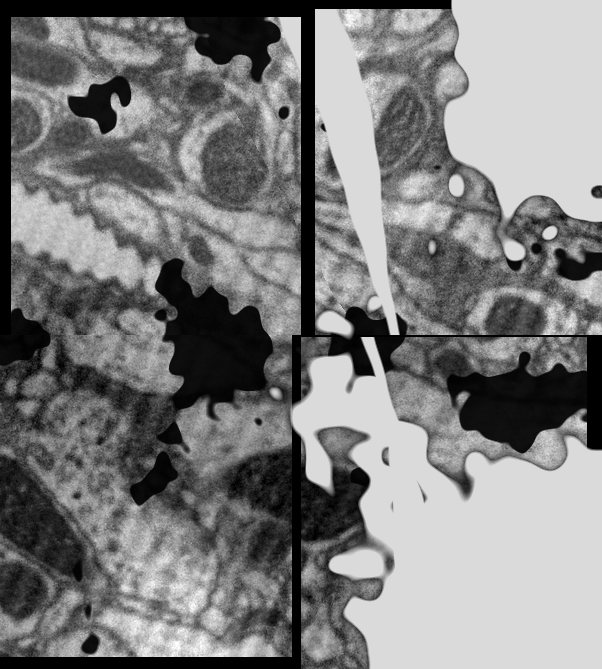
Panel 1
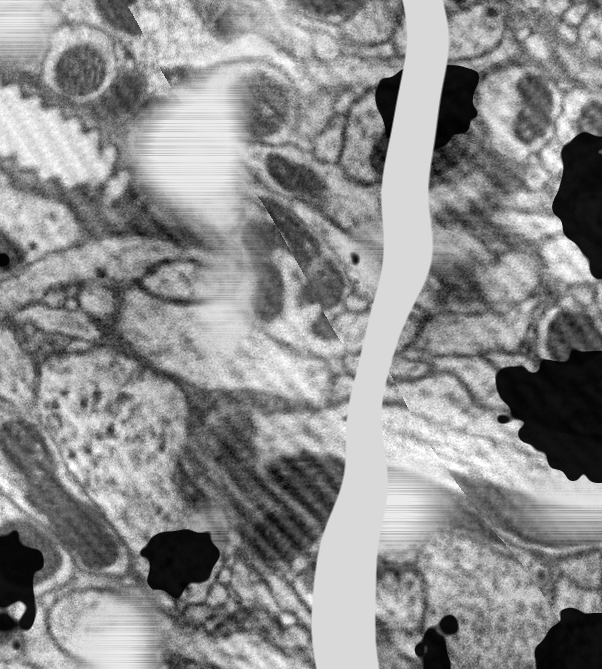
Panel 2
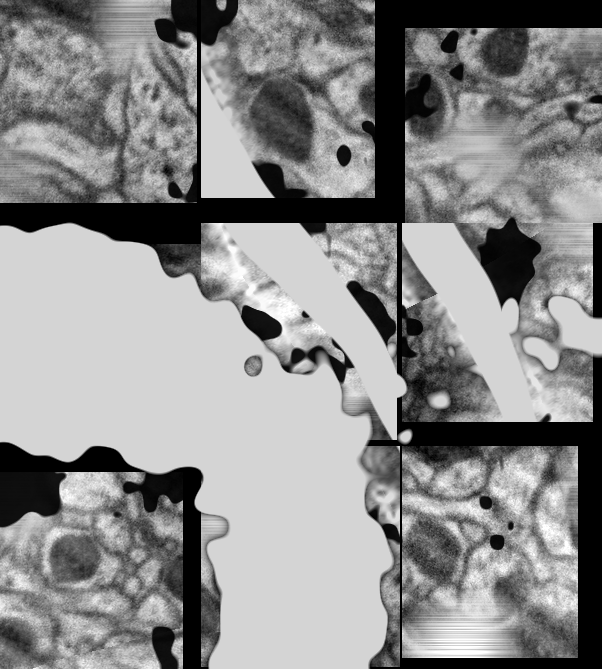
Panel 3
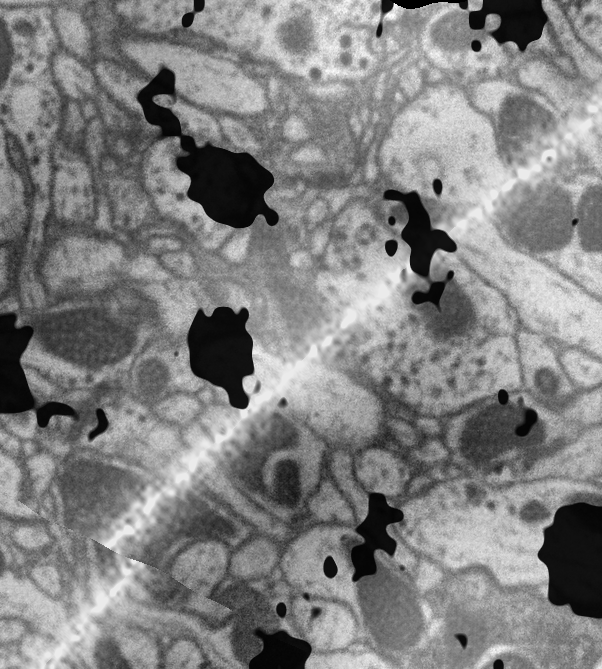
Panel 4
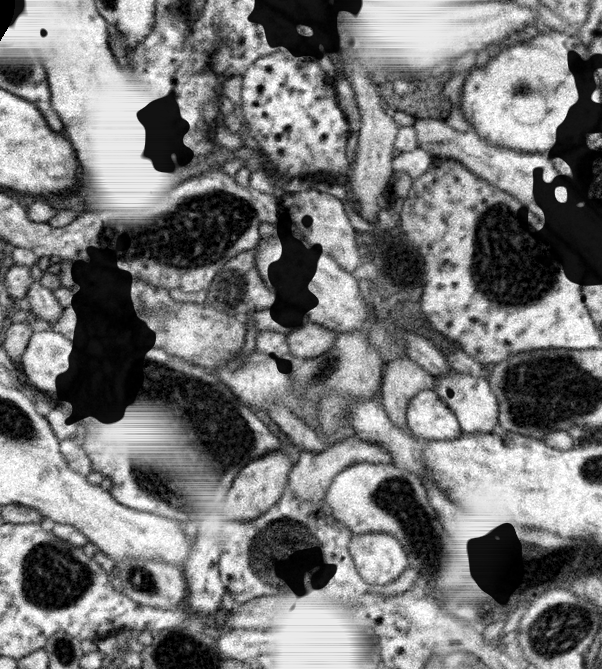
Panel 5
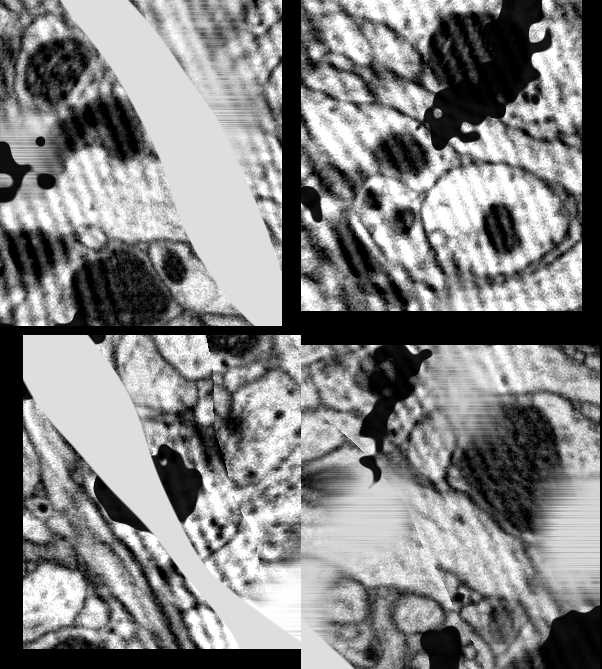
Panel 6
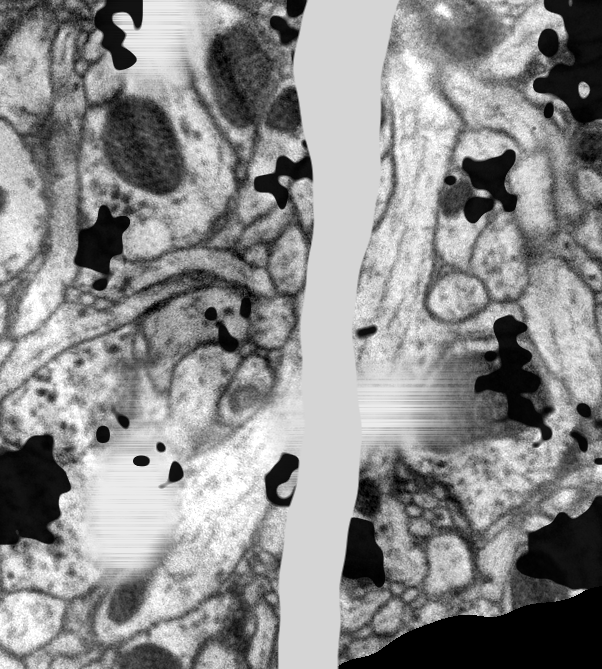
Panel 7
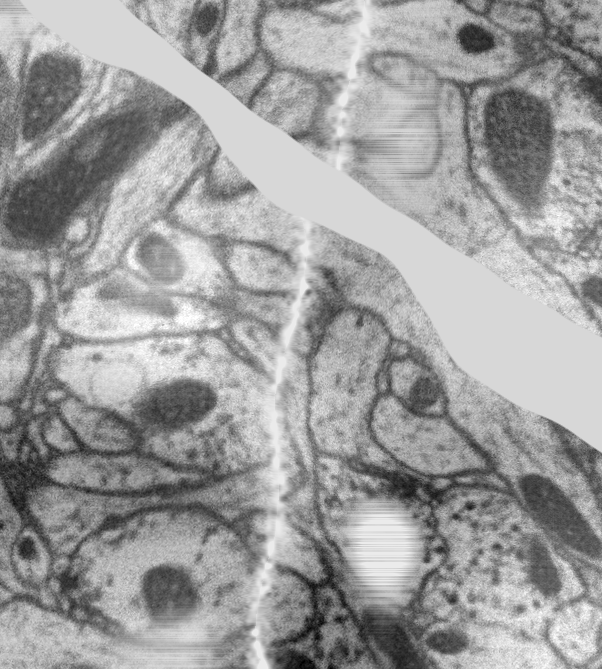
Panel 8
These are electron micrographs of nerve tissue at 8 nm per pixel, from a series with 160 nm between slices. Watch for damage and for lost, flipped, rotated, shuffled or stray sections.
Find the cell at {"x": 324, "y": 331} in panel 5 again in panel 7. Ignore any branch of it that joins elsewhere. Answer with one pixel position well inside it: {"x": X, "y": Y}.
{"x": 288, "y": 261}

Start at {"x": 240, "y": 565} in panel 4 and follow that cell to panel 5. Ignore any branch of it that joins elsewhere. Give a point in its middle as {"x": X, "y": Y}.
{"x": 310, "y": 477}

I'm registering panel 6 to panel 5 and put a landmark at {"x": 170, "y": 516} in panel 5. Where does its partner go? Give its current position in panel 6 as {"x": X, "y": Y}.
{"x": 507, "y": 396}

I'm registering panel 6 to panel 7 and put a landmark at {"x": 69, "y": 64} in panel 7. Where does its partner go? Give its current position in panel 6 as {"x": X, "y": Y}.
{"x": 393, "y": 99}

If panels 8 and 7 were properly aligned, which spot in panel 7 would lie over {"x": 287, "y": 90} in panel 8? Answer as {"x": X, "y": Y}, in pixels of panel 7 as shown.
{"x": 489, "y": 147}

